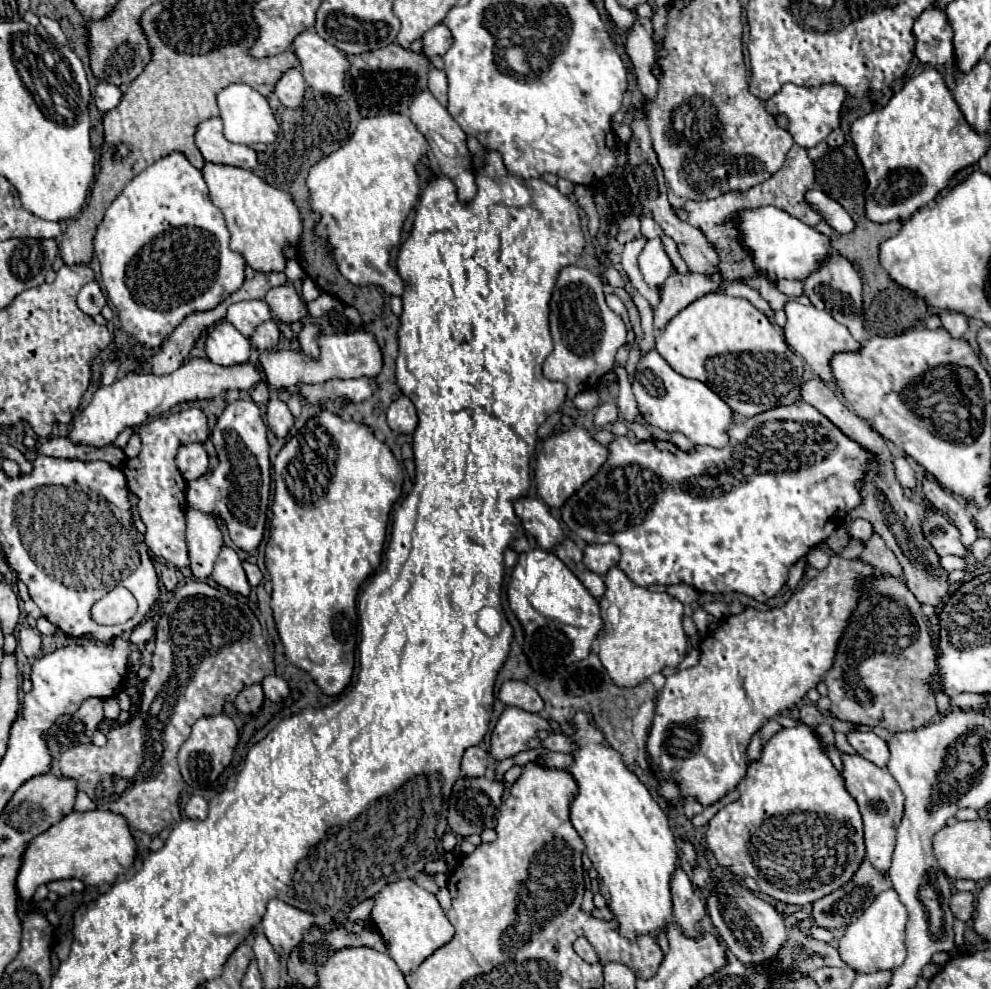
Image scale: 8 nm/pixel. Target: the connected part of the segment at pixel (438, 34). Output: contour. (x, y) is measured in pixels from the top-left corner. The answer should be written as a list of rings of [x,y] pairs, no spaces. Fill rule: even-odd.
[[[440,23],[436,27],[432,27],[428,33],[424,33],[422,37],[422,55],[430,61],[436,55],[444,55],[452,45],[452,35],[450,31]]]

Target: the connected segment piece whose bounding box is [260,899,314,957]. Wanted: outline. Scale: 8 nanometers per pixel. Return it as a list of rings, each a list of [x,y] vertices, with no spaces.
[[[272,899],[268,903],[268,911],[262,917],[260,929],[268,937],[270,945],[274,945],[276,953],[290,955],[290,951],[302,941],[306,927],[314,923],[310,913],[304,913],[292,905],[286,905],[280,899]]]

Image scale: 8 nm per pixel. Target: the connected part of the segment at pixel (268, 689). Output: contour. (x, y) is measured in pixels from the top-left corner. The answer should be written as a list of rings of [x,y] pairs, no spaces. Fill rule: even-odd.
[[[268,675],[264,681],[262,681],[262,687],[264,687],[264,695],[270,699],[270,701],[282,701],[290,689],[288,689],[288,683],[284,681],[284,677],[280,675]]]

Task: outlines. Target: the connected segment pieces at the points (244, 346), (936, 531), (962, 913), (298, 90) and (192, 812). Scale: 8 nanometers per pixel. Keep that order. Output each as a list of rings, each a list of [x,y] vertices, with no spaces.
[[[222,321],[208,329],[204,351],[212,363],[238,365],[248,361],[250,341],[242,333],[238,333],[228,321]]]
[[[932,511],[924,517],[922,533],[924,533],[926,541],[930,541],[930,545],[934,547],[934,551],[938,555],[964,557],[968,553],[968,549],[960,541],[958,529],[940,511]]]
[[[954,893],[950,899],[952,915],[960,921],[968,921],[974,911],[974,897],[972,893]]]
[[[296,67],[288,69],[274,87],[276,97],[282,101],[282,105],[286,105],[290,109],[296,109],[302,103],[304,91],[306,91],[306,83],[304,83],[300,69],[296,69]]]
[[[192,795],[188,799],[188,803],[184,805],[184,811],[190,819],[204,819],[208,815],[208,803],[204,797],[198,797],[198,795]]]

